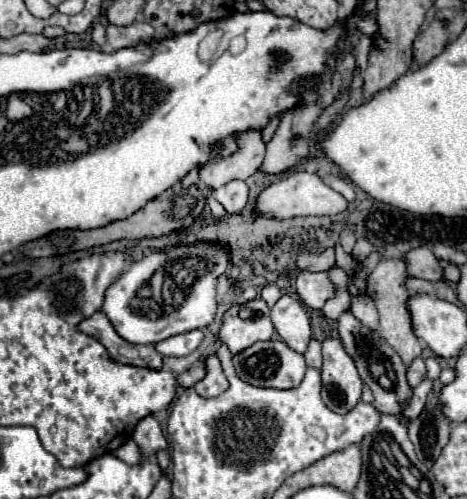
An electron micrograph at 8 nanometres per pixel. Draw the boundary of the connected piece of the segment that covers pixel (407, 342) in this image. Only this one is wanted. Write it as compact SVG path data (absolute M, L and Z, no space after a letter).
M394 258L394 260L382 260L372 274L368 276L368 296L376 302L378 308L378 316L380 316L380 334L382 338L400 354L402 362L406 368L410 368L412 360L418 358L422 354L420 342L412 332L412 324L410 324L410 314L406 310L406 300L410 296L410 292L404 288L406 282L406 264L402 258Z

